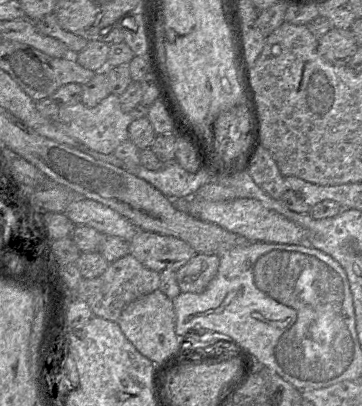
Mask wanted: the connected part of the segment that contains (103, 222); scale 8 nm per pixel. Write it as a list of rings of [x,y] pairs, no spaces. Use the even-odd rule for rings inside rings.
[[[79,198],[71,202],[64,214],[75,225],[90,226],[104,236],[118,236],[130,241],[138,231],[132,222],[115,210],[88,198]]]

